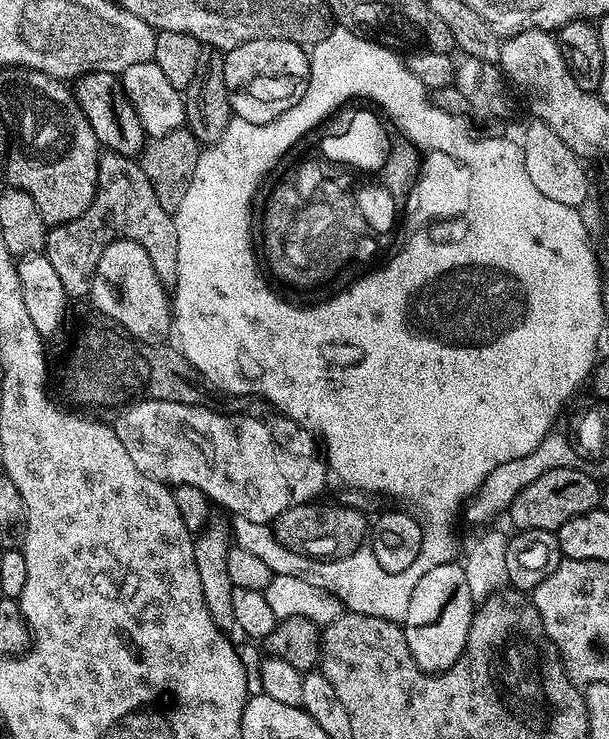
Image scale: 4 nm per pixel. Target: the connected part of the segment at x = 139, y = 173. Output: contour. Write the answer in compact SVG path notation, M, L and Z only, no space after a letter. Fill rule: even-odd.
M105 151L98 166L96 197L88 209L70 222L55 225L48 233L46 255L69 297L89 295L92 279L96 277L96 257L105 244L113 240L133 240L141 244L150 254L150 260L165 285L175 285L178 230L173 213L162 210L162 202L158 202L154 186L150 186L146 174L133 157Z

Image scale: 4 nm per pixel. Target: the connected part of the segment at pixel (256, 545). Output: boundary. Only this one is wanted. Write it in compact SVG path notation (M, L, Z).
M235 516L230 522L230 532L235 545L249 551L250 554L257 555L266 566L270 567L273 575L293 576L301 585L306 584L316 590L326 592L338 598L349 612L403 623L407 607L410 606L410 597L421 578L420 574L414 574L413 566L398 572L383 570L372 548L366 544L340 559L322 560L298 554L283 546L273 534L269 524L256 523L248 518Z

